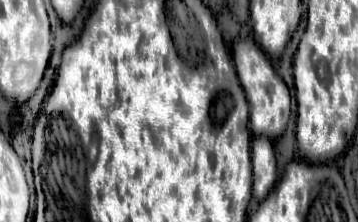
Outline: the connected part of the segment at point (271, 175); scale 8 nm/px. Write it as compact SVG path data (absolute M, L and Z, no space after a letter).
M255 137L251 145L253 161L253 193L257 199L265 199L277 179L277 161L273 141L269 137Z

